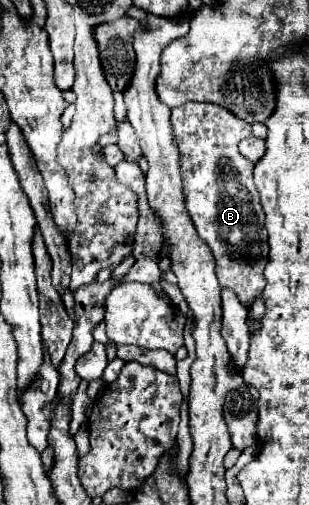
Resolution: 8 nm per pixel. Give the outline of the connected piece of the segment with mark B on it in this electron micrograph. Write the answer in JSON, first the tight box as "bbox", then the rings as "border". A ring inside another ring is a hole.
{"bbox":[171,103,267,307],"border":[[[185,103],[183,107],[171,109],[171,129],[181,155],[185,207],[197,233],[215,257],[219,285],[235,291],[239,301],[251,307],[265,287],[263,269],[267,261],[265,213],[253,183],[255,165],[237,151],[239,141],[253,135],[251,125],[217,105]]]}

